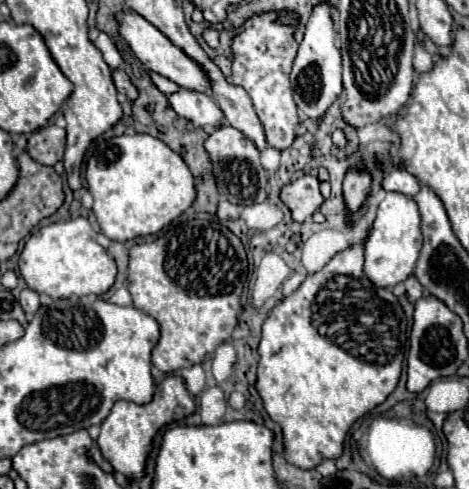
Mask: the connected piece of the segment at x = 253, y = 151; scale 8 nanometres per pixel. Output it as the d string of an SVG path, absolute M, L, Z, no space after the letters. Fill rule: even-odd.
M222 124L206 138L204 148L212 162L212 172L218 184L218 192L224 198L240 206L260 204L266 200L266 170L260 164L260 154L252 140L248 140L242 132L238 132L230 124Z

